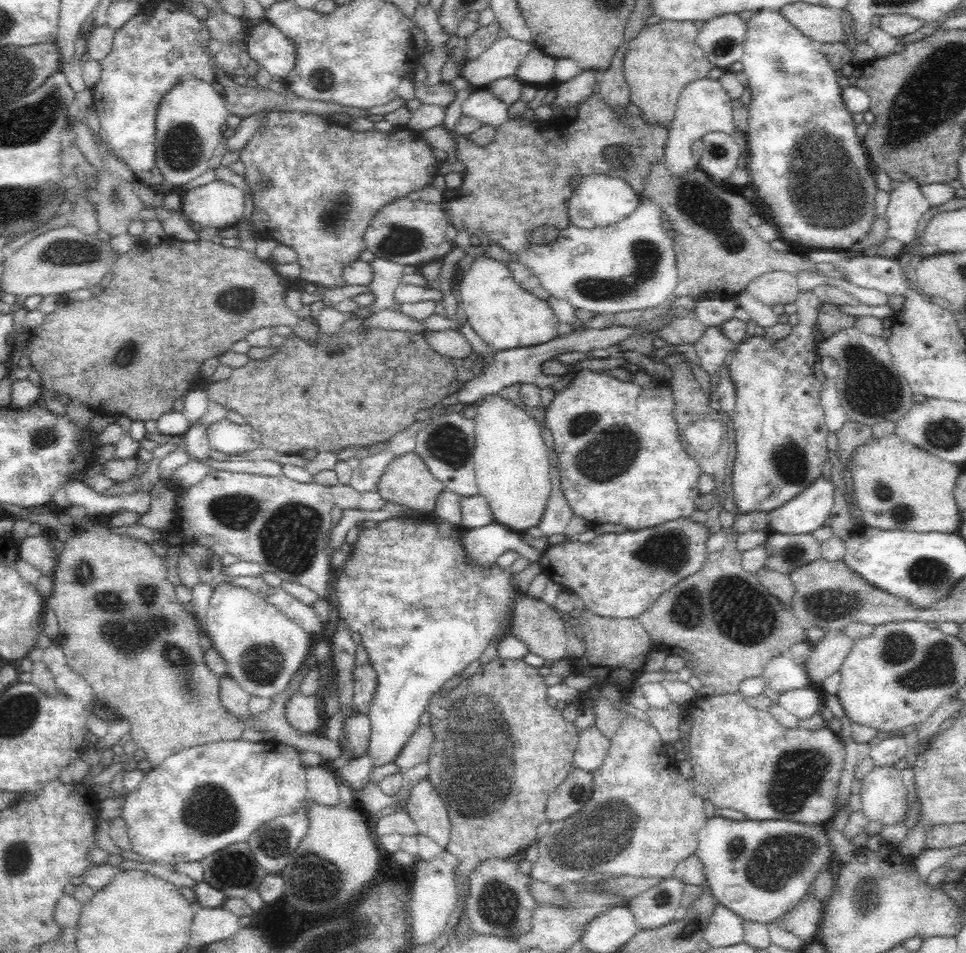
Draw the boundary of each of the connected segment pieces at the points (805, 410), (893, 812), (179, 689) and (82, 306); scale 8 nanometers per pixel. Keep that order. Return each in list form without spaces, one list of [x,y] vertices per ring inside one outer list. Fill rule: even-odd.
[[[811,291],[804,293],[799,292],[798,298],[795,302],[797,306],[797,317],[798,323],[786,338],[782,340],[776,340],[776,342],[771,342],[771,340],[766,340],[763,336],[752,335],[750,338],[744,338],[741,342],[734,345],[733,352],[730,356],[728,362],[728,375],[732,377],[734,385],[736,385],[736,404],[734,406],[734,416],[732,417],[733,426],[735,430],[735,442],[736,442],[736,458],[732,470],[732,488],[734,489],[734,501],[740,510],[739,515],[745,513],[752,513],[753,511],[760,511],[768,513],[772,509],[780,508],[795,498],[798,494],[801,494],[806,488],[812,485],[812,482],[818,480],[822,474],[822,468],[826,458],[828,456],[829,448],[827,446],[827,438],[829,430],[825,419],[825,410],[821,404],[820,392],[822,390],[822,384],[814,376],[814,363],[815,356],[817,354],[817,344],[814,335],[812,334],[812,327],[817,322],[818,310],[821,306],[820,300]]]
[[[893,765],[875,767],[869,774],[861,780],[861,811],[863,818],[868,822],[880,822],[882,826],[892,826],[892,824],[902,824],[908,814],[908,792],[902,783],[899,770]]]
[[[108,516],[92,517],[85,525],[75,527],[74,536],[65,541],[52,574],[53,592],[45,599],[46,609],[53,610],[58,618],[60,635],[56,642],[63,648],[68,666],[88,681],[94,698],[100,700],[112,716],[128,720],[130,738],[146,753],[152,769],[168,756],[190,746],[240,740],[246,728],[271,732],[282,744],[299,751],[317,752],[330,762],[338,758],[342,754],[340,742],[314,733],[298,734],[285,717],[286,702],[292,694],[299,692],[304,676],[317,666],[314,649],[324,639],[323,634],[312,637],[305,663],[290,679],[289,685],[271,698],[270,708],[252,714],[249,719],[238,719],[220,703],[220,677],[206,665],[205,652],[199,641],[202,631],[194,616],[183,611],[183,603],[176,597],[167,570],[167,560],[154,554],[148,543],[114,534]]]
[[[164,236],[156,246],[143,249],[138,246],[120,254],[112,274],[110,288],[96,298],[60,304],[54,312],[45,314],[40,326],[29,330],[30,368],[38,372],[42,391],[34,403],[45,405],[48,398],[66,394],[90,405],[100,418],[113,412],[132,421],[158,420],[173,410],[178,398],[199,384],[200,365],[204,360],[231,350],[232,344],[252,331],[282,325],[289,326],[306,341],[315,341],[317,337],[316,319],[300,319],[285,305],[286,288],[271,260],[261,260],[239,246],[226,247],[206,239],[184,242]]]

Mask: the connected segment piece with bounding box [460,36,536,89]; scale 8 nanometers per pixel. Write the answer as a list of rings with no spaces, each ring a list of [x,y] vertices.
[[[510,36],[504,39],[497,39],[484,54],[478,56],[476,59],[464,62],[460,70],[460,76],[467,79],[468,83],[472,85],[472,88],[485,88],[494,80],[514,77],[524,58],[535,48],[534,40],[529,44],[529,42],[521,42]]]

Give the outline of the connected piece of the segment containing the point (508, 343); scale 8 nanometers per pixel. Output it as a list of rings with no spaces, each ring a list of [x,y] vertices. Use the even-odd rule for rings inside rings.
[[[473,249],[474,260],[460,280],[464,312],[477,337],[494,351],[536,346],[557,336],[559,318],[546,299],[520,289],[505,263],[484,257],[482,249]]]

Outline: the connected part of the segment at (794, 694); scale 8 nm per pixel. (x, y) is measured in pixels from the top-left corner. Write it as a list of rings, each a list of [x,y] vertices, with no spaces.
[[[810,684],[798,690],[788,690],[774,699],[784,710],[794,714],[799,720],[804,720],[819,712],[824,705],[822,695],[821,689]]]

